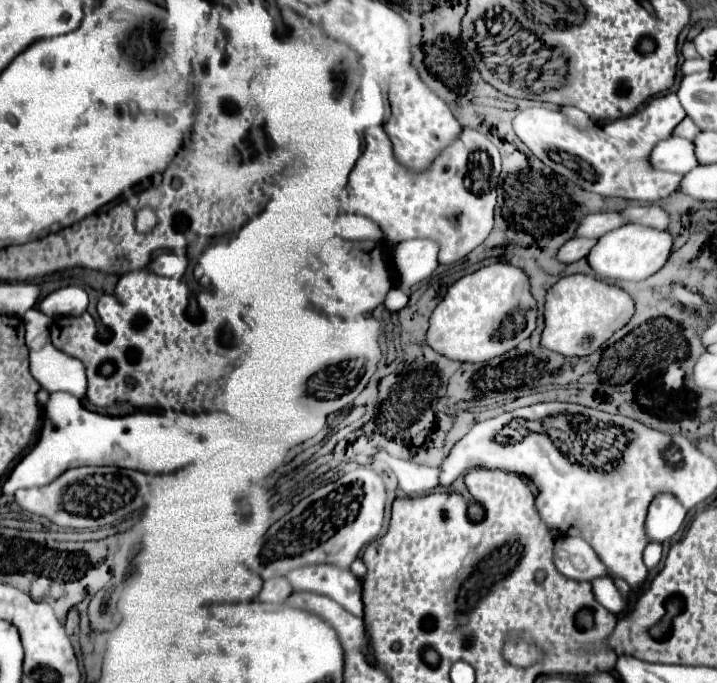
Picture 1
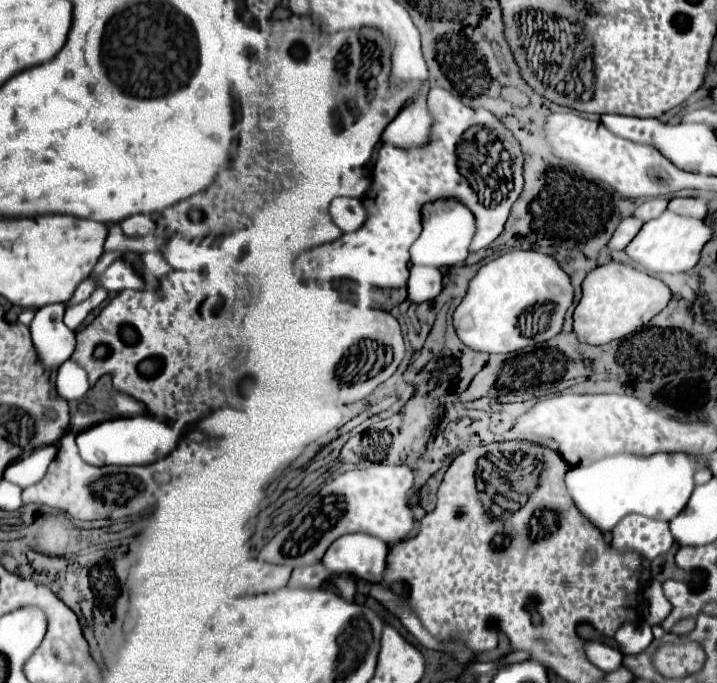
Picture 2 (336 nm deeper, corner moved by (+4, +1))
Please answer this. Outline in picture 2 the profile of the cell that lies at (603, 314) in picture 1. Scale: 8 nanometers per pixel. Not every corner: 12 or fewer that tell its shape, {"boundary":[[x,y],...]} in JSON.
{"boundary":[[626,263],[586,275],[574,311],[582,343],[634,333],[672,299]]}

